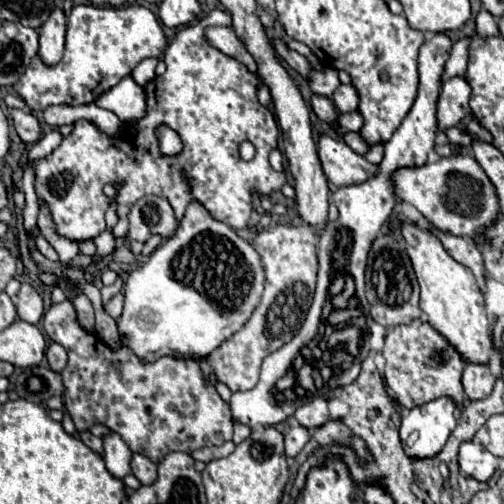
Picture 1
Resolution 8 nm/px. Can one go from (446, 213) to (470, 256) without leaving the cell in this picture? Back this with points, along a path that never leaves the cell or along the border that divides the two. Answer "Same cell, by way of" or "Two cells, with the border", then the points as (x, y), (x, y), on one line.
Two cells, with the border (430, 226), (434, 226), (436, 227), (436, 229), (440, 229), (440, 231), (445, 231), (446, 233), (451, 233), (452, 235), (473, 238)

